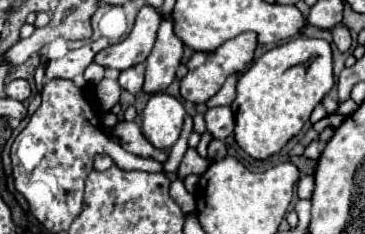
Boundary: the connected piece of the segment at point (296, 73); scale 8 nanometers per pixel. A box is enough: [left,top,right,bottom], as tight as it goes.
[232,36,332,160]

